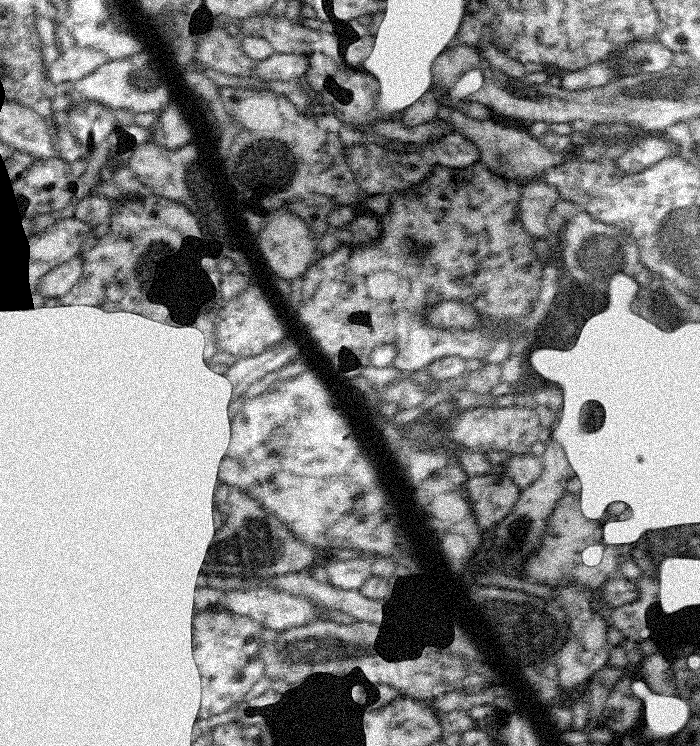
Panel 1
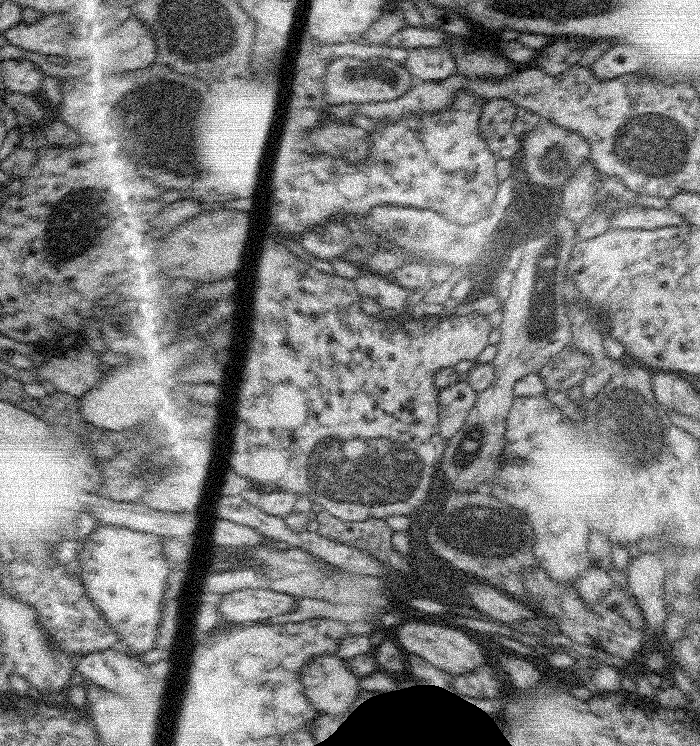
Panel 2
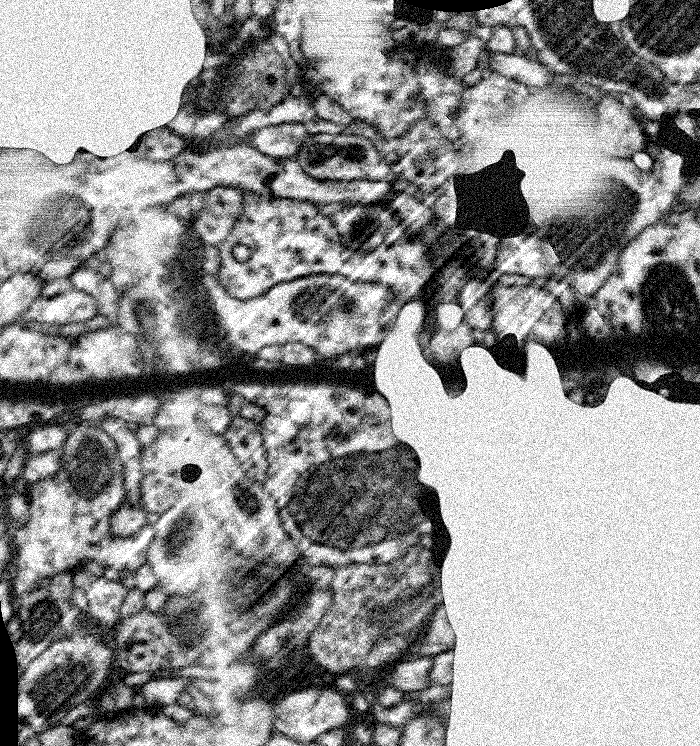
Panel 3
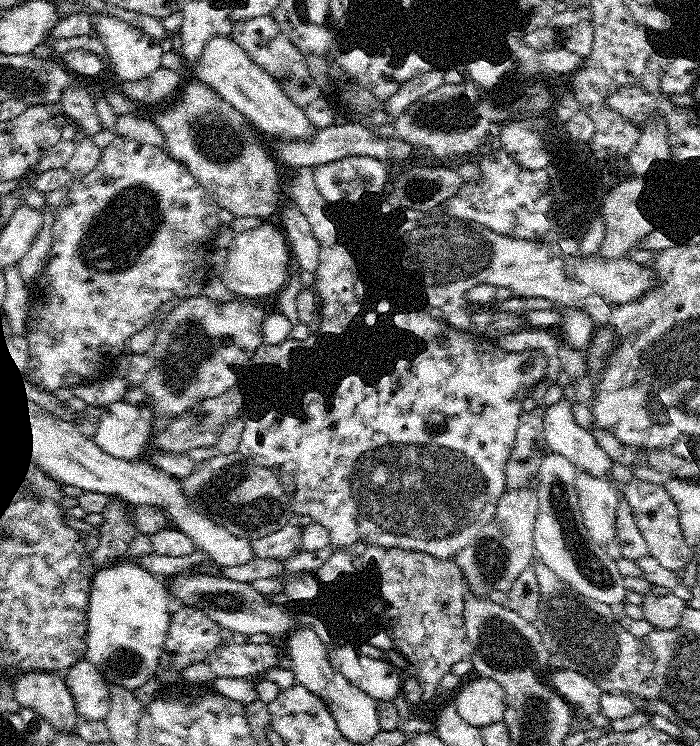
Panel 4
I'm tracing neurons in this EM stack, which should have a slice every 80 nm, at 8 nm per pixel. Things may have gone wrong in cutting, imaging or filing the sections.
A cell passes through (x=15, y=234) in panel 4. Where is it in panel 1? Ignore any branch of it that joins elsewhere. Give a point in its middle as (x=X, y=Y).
(x=59, y=282)

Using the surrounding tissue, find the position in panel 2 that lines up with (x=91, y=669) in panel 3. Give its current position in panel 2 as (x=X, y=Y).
(x=676, y=660)

